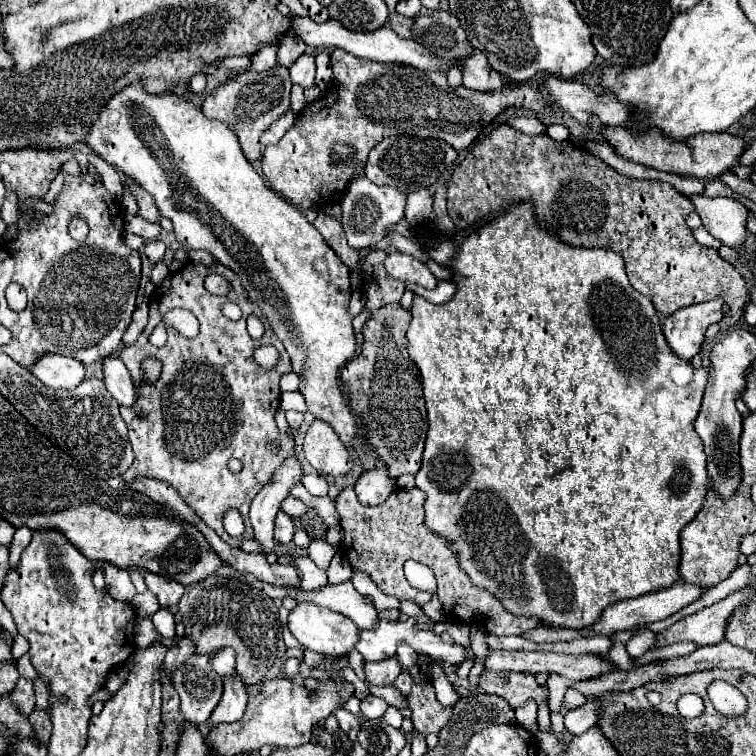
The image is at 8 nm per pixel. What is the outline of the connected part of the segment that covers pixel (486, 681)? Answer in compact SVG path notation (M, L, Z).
M483 670L481 678L479 678L479 688L487 694L497 694L497 696L505 698L511 704L511 708L519 708L527 700L535 700L537 704L541 704L547 694L535 682L533 674L521 674L521 672Z

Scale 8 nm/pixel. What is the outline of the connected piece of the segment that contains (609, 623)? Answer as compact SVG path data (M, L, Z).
M673 584L665 590L659 590L659 592L649 592L649 594L643 594L643 596L637 596L637 598L629 598L629 600L621 600L613 606L607 606L601 614L601 618L589 626L589 628L583 628L583 636L585 638L591 638L591 636L611 636L615 632L621 632L621 630L631 630L631 628L637 628L637 626L643 626L643 624L649 624L649 622L657 622L657 620L665 620L667 616L679 612L681 608L685 608L687 604L699 600L703 596L705 588L693 588L693 584Z

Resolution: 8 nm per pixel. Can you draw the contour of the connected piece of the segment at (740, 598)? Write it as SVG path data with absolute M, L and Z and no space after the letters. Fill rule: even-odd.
M741 588L731 596L715 602L713 606L681 618L667 630L659 632L657 646L663 648L673 642L693 642L697 646L707 646L721 642L725 636L725 624L731 616L731 610L737 608L737 604L745 604L751 596L751 588Z

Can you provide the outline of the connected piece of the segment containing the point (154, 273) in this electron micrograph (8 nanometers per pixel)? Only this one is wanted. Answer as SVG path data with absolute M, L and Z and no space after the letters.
M160 261L156 263L151 271L151 281L157 287L167 276L169 276L170 270L168 266L163 262Z

